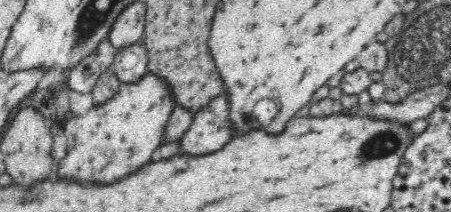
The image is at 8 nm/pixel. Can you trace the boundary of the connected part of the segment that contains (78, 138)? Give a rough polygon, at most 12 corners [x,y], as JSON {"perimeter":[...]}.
{"perimeter":[[154,73],[62,129],[58,174],[114,182],[150,162],[175,107]]}

